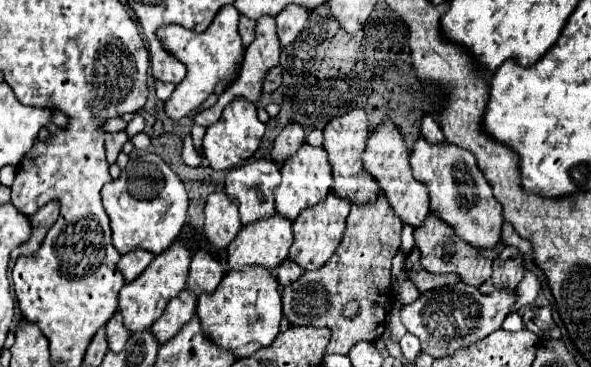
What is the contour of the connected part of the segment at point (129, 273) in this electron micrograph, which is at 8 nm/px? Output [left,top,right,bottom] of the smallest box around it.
[117,251,155,283]

